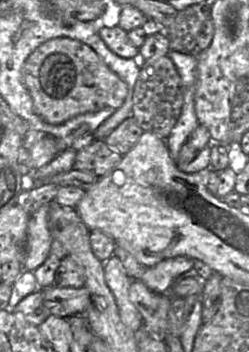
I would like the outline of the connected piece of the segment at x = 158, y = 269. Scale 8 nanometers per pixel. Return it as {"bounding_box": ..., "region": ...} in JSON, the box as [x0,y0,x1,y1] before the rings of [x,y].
{"bounding_box":[140,256,194,293],"region":[[[188,256],[165,259],[153,267],[146,268],[140,280],[155,293],[170,293],[176,279],[194,268],[194,261]]]}

